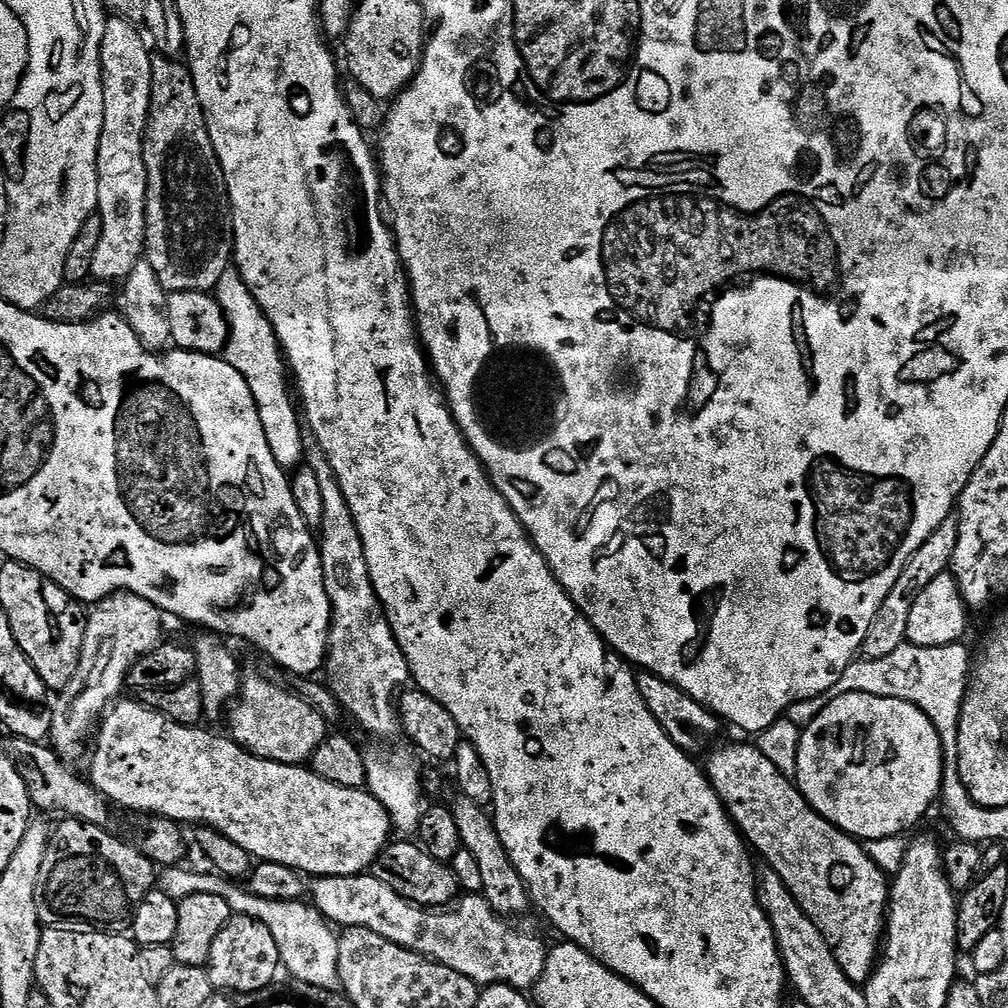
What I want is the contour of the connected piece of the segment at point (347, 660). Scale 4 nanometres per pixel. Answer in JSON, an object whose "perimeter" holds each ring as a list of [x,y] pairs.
{"perimeter":[[[312,442],[305,447],[304,460],[307,467],[318,474],[318,487],[322,490],[322,526],[318,529],[318,543],[322,558],[322,574],[326,582],[326,594],[332,607],[332,625],[328,635],[328,654],[326,657],[326,683],[328,689],[336,695],[341,709],[356,719],[360,728],[365,728],[372,736],[380,740],[392,740],[401,735],[402,729],[398,719],[398,693],[409,683],[408,663],[394,638],[394,630],[390,630],[390,622],[384,613],[382,602],[374,590],[374,582],[370,582],[370,566],[366,566],[366,550],[362,550],[362,534],[358,534],[358,526],[354,526],[354,514],[350,514],[350,506],[338,486],[338,478],[330,468],[330,462],[319,444]]]}

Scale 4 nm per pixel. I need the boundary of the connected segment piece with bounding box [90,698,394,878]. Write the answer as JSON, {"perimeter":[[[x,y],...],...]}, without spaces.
{"perimeter":[[[121,699],[108,709],[95,733],[94,747],[90,752],[90,760],[92,756],[92,773],[90,773],[92,785],[113,805],[121,804],[122,807],[129,808],[132,812],[152,812],[148,814],[156,818],[183,822],[185,825],[209,824],[211,828],[218,830],[226,838],[230,838],[230,842],[238,842],[238,846],[242,846],[242,850],[246,850],[257,861],[269,860],[275,864],[290,866],[301,874],[309,872],[309,877],[312,878],[317,876],[358,876],[371,869],[378,853],[390,843],[391,836],[388,835],[393,835],[394,832],[392,820],[388,817],[388,812],[382,806],[382,802],[378,802],[378,798],[374,798],[372,793],[364,788],[347,788],[338,786],[334,782],[326,782],[326,778],[322,778],[317,772],[313,772],[307,767],[279,764],[258,758],[241,748],[235,740],[227,735],[224,736],[215,736],[214,733],[207,732],[204,726],[182,726],[178,722],[158,714],[152,708],[147,708],[139,699]]]}

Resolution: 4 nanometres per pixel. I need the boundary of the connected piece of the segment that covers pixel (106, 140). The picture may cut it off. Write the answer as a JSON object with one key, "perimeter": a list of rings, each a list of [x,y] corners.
{"perimeter":[[[109,15],[100,51],[104,75],[104,129],[98,146],[98,214],[104,229],[92,267],[92,276],[100,282],[124,281],[145,255],[148,171],[144,161],[144,135],[150,114],[154,52],[145,33],[132,24],[135,23],[129,17]]]}

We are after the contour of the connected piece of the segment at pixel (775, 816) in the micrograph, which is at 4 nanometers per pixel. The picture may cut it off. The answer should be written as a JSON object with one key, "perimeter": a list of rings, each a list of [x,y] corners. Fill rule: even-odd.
{"perimeter":[[[755,743],[728,744],[718,749],[706,763],[706,775],[755,855],[759,859],[761,856],[763,863],[776,871],[798,906],[802,906],[814,926],[818,926],[838,966],[842,966],[842,974],[846,974],[846,978],[850,978],[854,985],[867,984],[882,952],[890,899],[889,877],[872,861],[867,847],[855,836],[846,835],[838,826],[818,815],[795,783],[784,776],[782,770],[778,770],[778,766],[774,766],[774,762],[770,762],[770,758],[766,758],[766,754],[762,754]]]}

